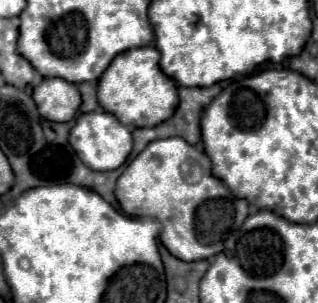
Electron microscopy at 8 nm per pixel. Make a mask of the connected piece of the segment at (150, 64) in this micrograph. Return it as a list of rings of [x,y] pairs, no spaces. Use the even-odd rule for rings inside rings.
[[[140,47],[120,53],[104,71],[98,83],[98,103],[112,113],[122,125],[156,127],[172,117],[178,105],[178,87],[170,77],[164,77],[160,65],[160,53],[156,47]]]

